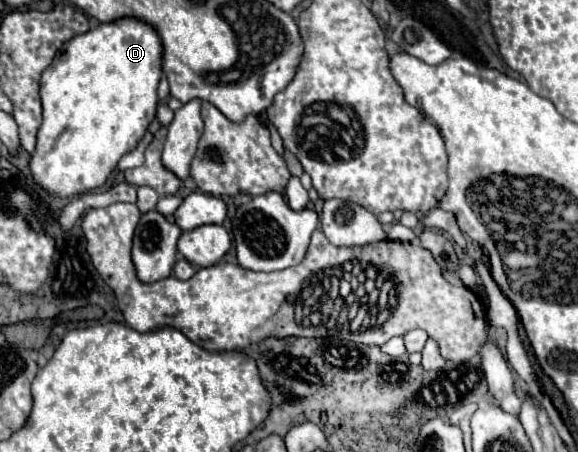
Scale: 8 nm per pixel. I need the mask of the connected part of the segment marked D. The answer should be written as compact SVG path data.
M122 18L122 20L116 20L112 24L100 24L92 30L88 30L86 34L78 34L74 36L68 44L64 44L58 52L56 52L56 58L52 60L54 64L50 64L44 72L42 72L42 78L40 78L40 98L42 98L42 124L38 128L38 142L36 142L36 150L32 152L32 158L30 158L30 172L32 172L32 178L36 184L40 184L42 190L46 190L50 196L56 196L56 198L66 198L66 196L76 196L76 194L82 194L82 192L90 192L90 190L96 190L100 188L108 176L112 174L112 170L118 166L118 160L126 154L126 152L132 152L138 142L142 140L142 136L146 134L148 130L148 124L152 122L152 118L156 116L156 104L158 104L158 94L156 94L156 88L158 88L158 82L160 82L160 76L162 76L162 66L160 66L160 58L162 58L162 46L160 46L160 38L156 34L156 30L152 26L148 26L146 22L140 22L140 20L134 20L134 18Z

